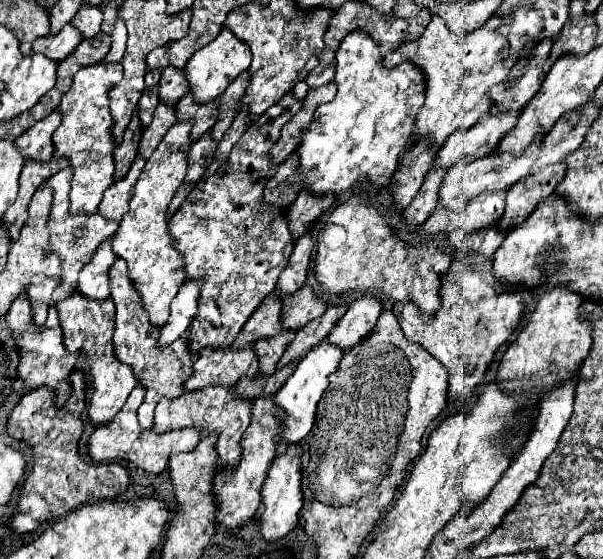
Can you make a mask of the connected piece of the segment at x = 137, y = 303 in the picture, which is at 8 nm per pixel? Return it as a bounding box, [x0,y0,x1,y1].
[109,258,193,428]

